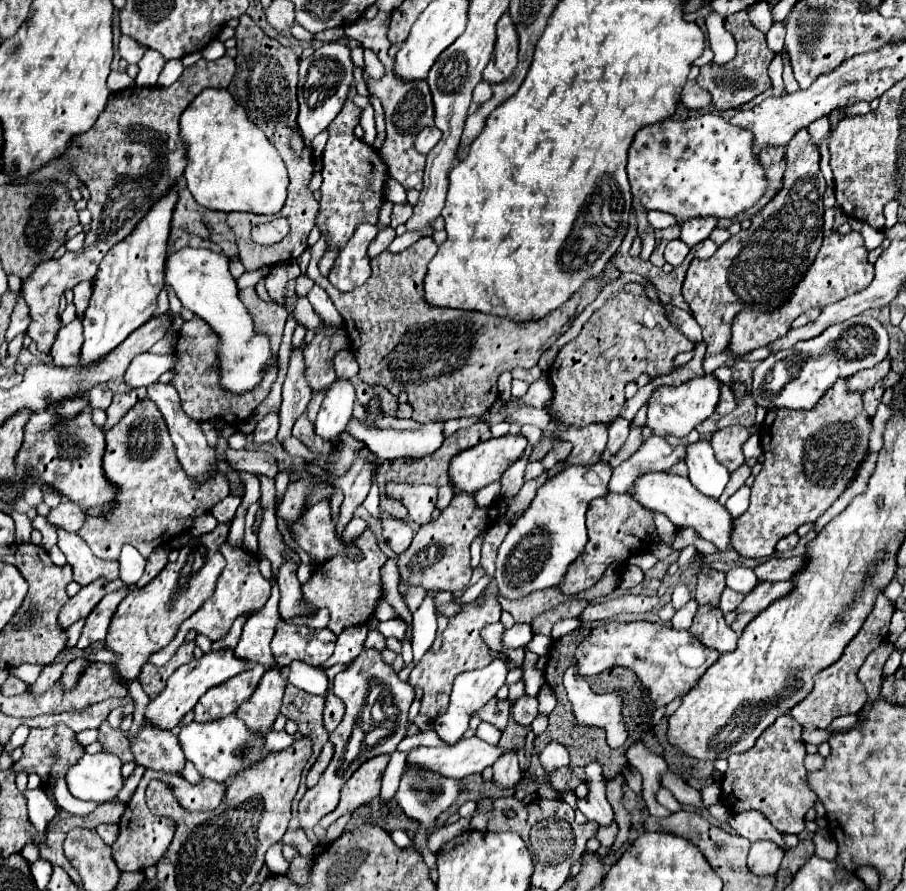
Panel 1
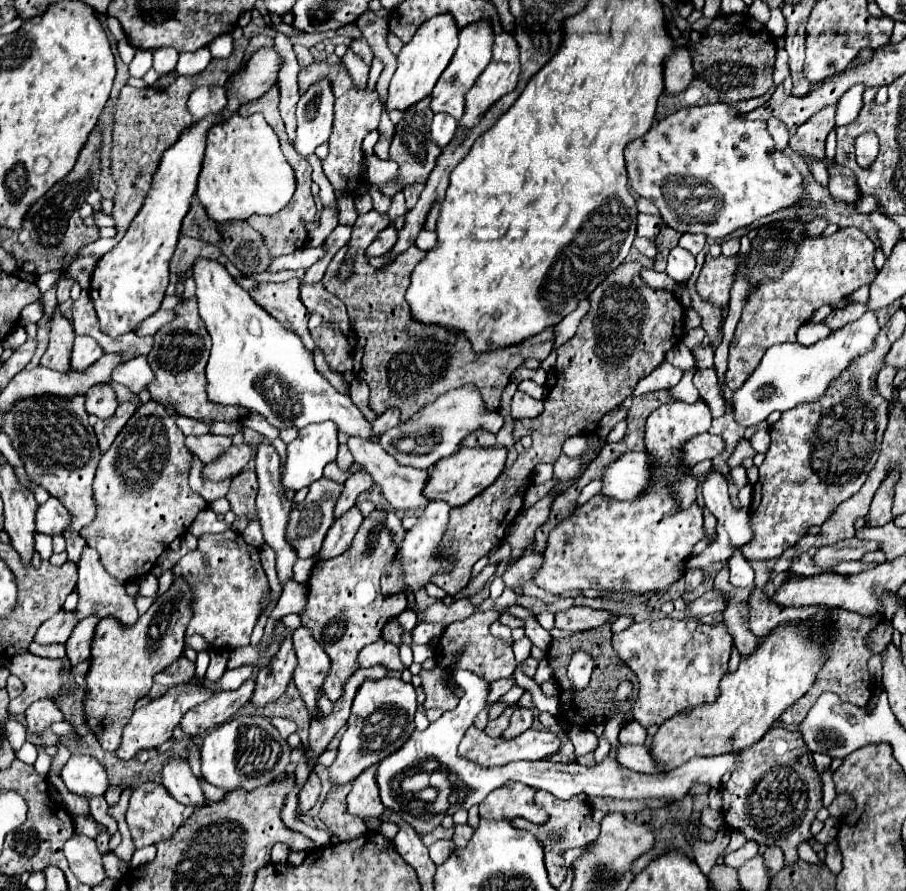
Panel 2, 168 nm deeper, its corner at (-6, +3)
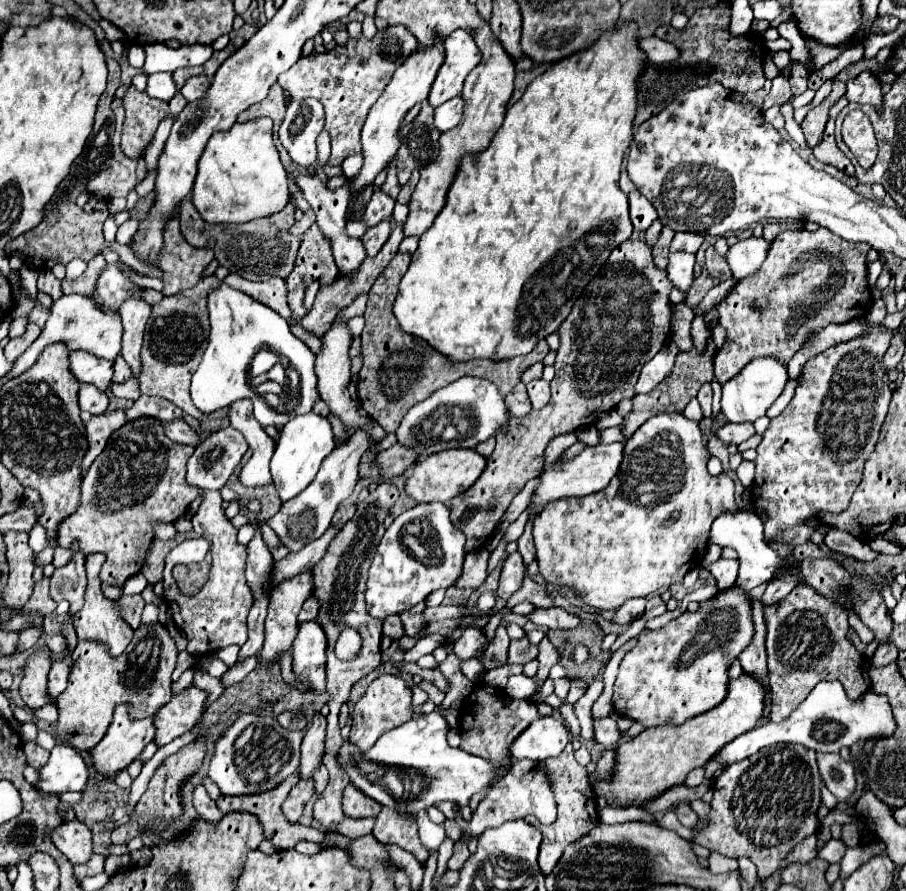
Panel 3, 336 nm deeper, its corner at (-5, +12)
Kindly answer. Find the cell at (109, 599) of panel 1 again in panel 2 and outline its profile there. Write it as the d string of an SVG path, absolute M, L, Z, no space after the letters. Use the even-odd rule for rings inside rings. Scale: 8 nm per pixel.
M86 617L84 621L80 621L76 625L76 629L72 631L68 643L66 643L66 655L70 665L78 665L80 661L90 659L90 643L92 643L92 633L96 629L96 623L100 619L98 617Z

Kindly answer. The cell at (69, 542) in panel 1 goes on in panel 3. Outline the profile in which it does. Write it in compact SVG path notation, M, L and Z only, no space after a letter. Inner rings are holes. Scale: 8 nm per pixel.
M89 554L87 558L87 590L85 590L85 604L83 608L73 616L73 626L79 638L91 638L91 640L103 640L105 644L109 644L109 650L113 656L119 656L127 644L131 642L133 636L133 628L123 620L121 616L121 608L117 604L117 600L111 600L103 594L101 590L101 580L99 580L99 570L105 562L103 554Z

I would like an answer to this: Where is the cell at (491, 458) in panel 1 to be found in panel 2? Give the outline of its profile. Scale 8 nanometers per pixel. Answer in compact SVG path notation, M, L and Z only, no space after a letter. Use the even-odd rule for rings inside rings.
M462 449L460 453L456 453L454 457L448 457L444 461L438 461L428 475L428 485L424 489L424 493L428 493L428 499L440 499L446 501L450 507L460 507L464 503L468 503L470 499L474 499L480 491L484 491L488 485L492 485L496 481L496 477L502 473L504 463L506 463L506 449Z

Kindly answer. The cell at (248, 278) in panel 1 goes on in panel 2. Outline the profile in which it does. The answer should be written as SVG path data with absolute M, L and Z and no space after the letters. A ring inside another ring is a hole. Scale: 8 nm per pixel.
M304 247L304 249L298 249L296 253L292 255L282 255L278 257L270 271L280 271L280 269L310 269L318 259L322 259L326 253L326 247Z

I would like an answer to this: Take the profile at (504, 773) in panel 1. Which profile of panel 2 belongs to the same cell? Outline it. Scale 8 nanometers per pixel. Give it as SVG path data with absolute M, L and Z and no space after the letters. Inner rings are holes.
M508 783L506 787L492 791L480 803L480 817L504 821L514 821L522 817L536 825L542 825L548 821L548 813L534 803L534 793L536 789L524 783Z

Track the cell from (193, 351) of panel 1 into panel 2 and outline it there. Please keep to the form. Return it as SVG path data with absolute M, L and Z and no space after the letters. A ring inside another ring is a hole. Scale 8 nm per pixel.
M190 297L182 301L174 309L176 317L162 325L154 335L152 351L148 353L148 363L152 365L152 371L156 373L156 381L152 381L146 389L150 391L152 401L158 401L160 405L172 407L176 413L212 423L212 421L236 421L236 407L224 407L210 403L206 399L206 361L210 353L210 335L206 333L204 321L198 315L196 297Z

